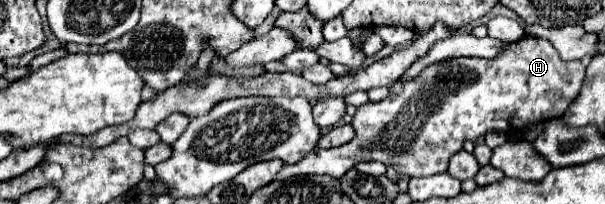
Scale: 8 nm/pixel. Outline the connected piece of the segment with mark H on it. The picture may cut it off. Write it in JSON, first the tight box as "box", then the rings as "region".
{"box":[275,36,585,180],"region":[[[525,36],[523,40],[509,44],[495,58],[455,58],[445,60],[443,64],[433,64],[425,68],[411,84],[395,84],[391,88],[391,96],[383,102],[367,102],[357,108],[351,126],[355,128],[355,138],[339,148],[321,150],[315,148],[307,160],[301,160],[295,166],[283,166],[275,180],[287,180],[299,174],[329,174],[341,178],[349,168],[357,162],[377,160],[385,166],[393,166],[399,174],[413,176],[433,176],[447,172],[449,158],[463,148],[465,140],[475,142],[477,136],[485,136],[489,132],[519,132],[529,124],[539,124],[551,118],[559,118],[571,104],[571,100],[579,94],[579,88],[585,78],[585,66],[581,60],[565,62],[559,52],[543,40]]]}

